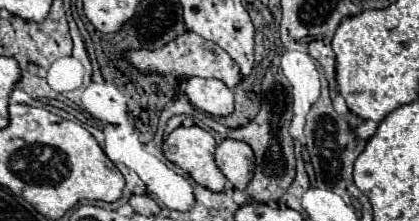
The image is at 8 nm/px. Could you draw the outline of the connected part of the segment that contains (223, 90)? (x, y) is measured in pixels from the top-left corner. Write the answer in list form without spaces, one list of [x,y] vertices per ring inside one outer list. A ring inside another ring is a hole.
[[[188,78],[188,100],[212,116],[228,116],[234,112],[232,90],[218,78]]]

